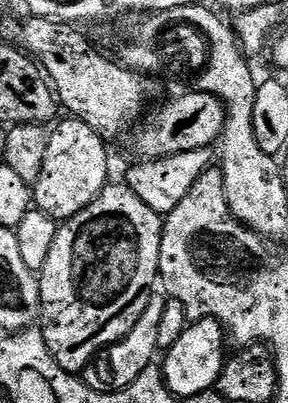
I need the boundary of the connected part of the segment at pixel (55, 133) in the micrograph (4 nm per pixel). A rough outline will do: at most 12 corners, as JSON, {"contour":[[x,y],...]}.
{"contour":[[51,129],[35,207],[57,222],[110,183],[105,137]]}

